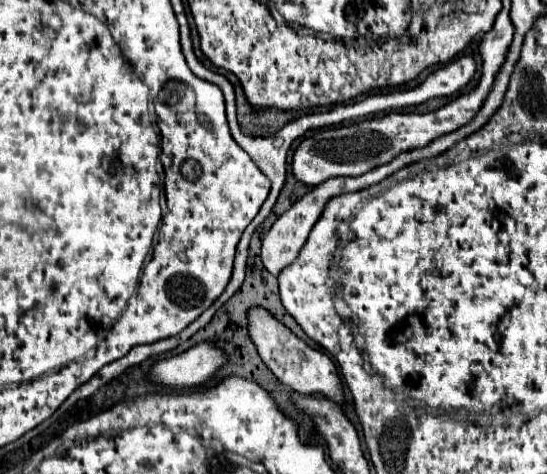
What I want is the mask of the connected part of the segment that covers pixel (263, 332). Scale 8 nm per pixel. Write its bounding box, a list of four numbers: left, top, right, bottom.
[247,306,343,404]

